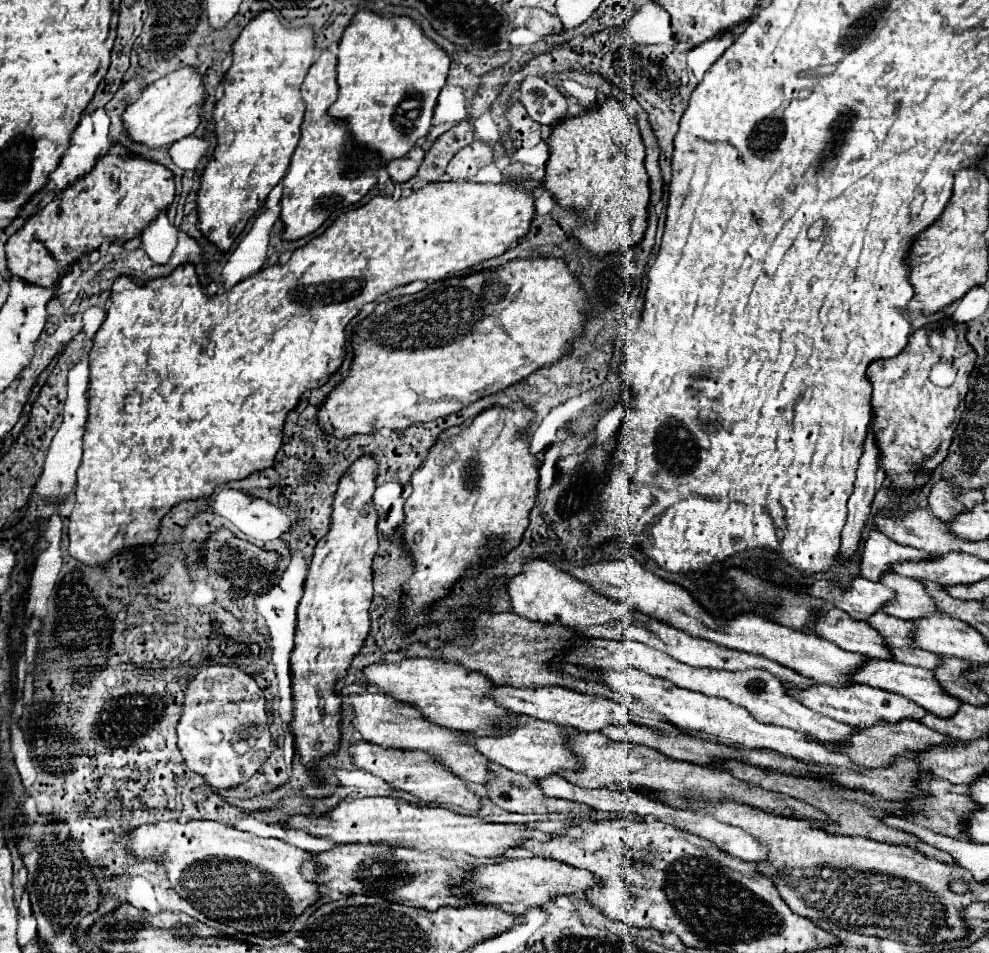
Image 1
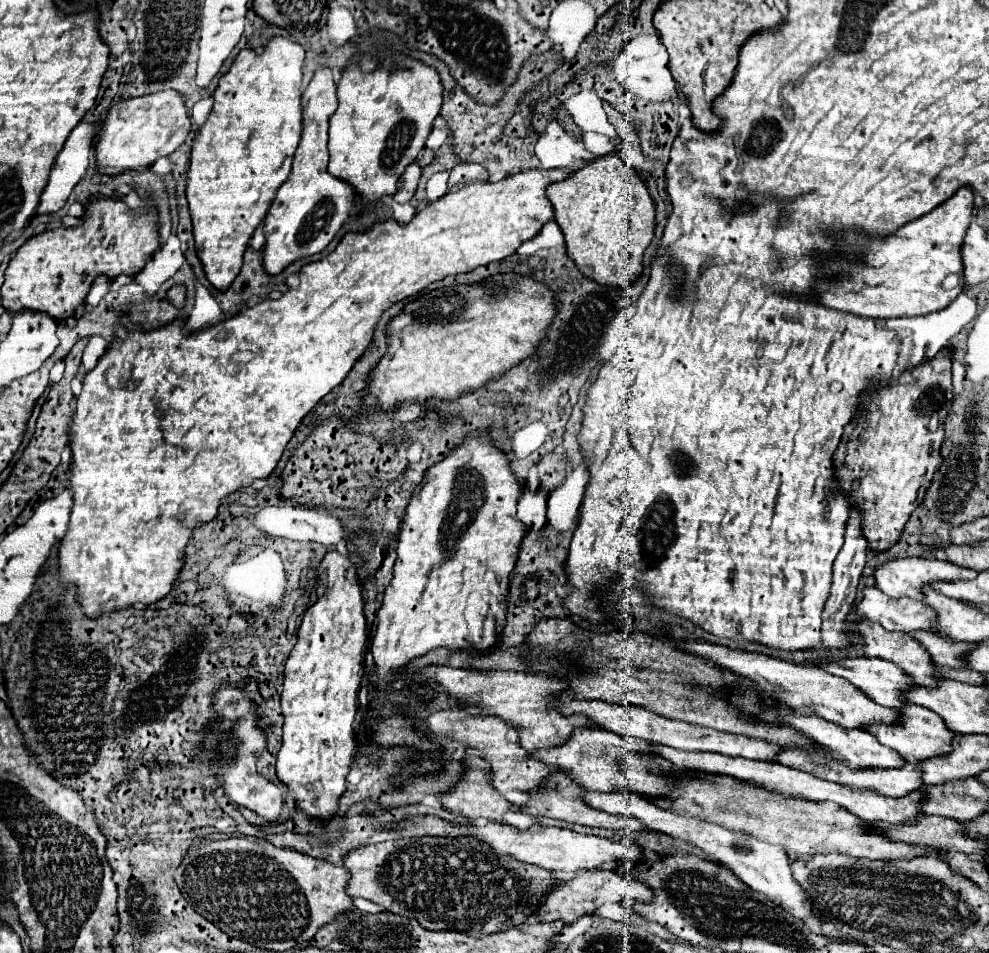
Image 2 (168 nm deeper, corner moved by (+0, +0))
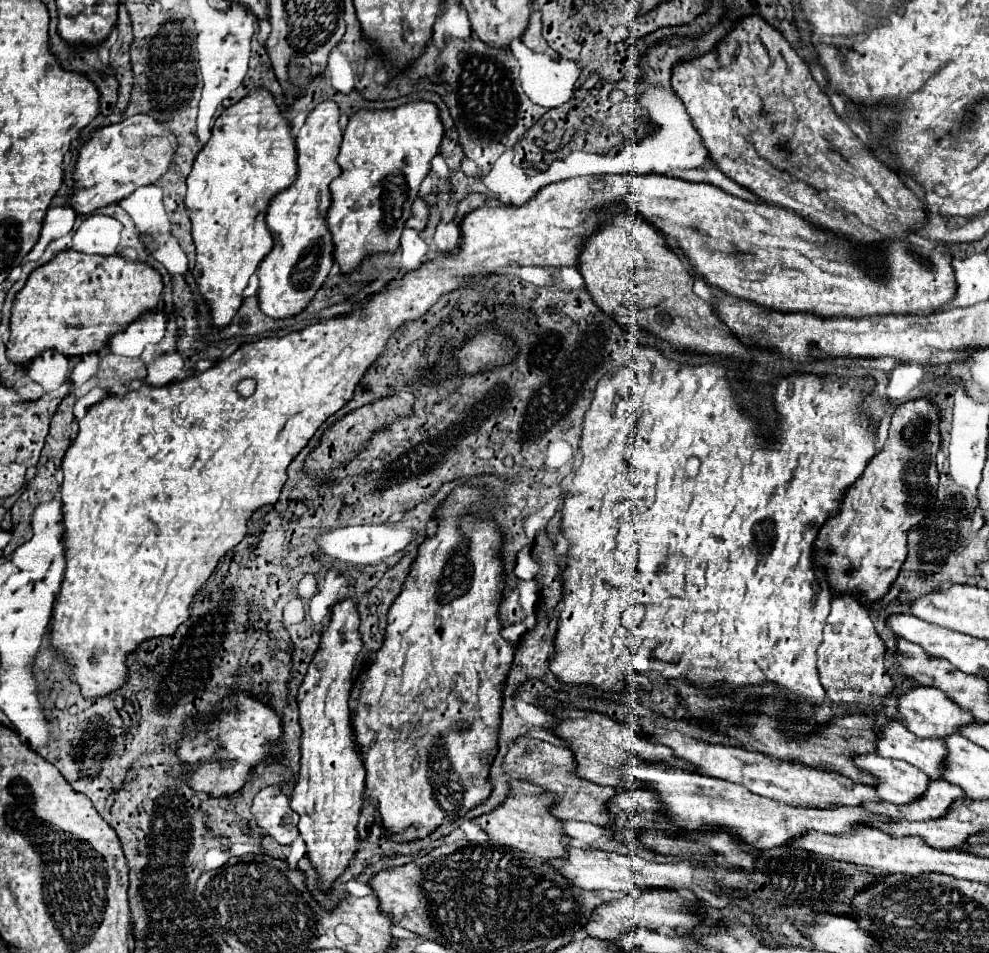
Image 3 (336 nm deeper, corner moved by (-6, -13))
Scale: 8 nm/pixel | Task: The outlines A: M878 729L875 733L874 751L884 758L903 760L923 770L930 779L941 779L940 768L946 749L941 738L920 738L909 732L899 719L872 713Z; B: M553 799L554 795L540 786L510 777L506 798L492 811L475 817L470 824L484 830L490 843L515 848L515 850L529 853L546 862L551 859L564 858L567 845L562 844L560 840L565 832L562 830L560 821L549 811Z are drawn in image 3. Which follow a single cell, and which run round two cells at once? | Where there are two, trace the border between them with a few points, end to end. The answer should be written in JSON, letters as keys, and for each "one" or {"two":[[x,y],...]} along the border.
{"A":"one","B":"one"}

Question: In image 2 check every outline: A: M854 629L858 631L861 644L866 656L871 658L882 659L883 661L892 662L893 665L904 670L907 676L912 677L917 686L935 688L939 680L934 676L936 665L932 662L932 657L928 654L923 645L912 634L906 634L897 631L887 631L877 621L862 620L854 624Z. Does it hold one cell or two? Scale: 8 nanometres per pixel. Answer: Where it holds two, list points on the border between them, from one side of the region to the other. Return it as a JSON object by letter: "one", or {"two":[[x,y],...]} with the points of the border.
{"A":"one"}

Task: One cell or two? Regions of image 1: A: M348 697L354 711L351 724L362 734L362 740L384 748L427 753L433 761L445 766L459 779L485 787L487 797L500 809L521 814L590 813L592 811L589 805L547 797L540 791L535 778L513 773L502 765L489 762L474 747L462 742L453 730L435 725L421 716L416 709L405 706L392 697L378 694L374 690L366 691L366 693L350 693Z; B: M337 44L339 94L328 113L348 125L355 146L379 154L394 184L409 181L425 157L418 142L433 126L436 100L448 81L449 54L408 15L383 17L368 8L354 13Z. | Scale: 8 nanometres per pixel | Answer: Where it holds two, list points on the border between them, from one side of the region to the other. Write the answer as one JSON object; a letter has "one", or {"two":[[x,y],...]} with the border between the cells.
{"A":{"two":[[489,762],[486,767],[490,775],[483,785]]},"B":{"two":[[417,144],[414,144],[402,156],[391,159],[384,165]]}}

